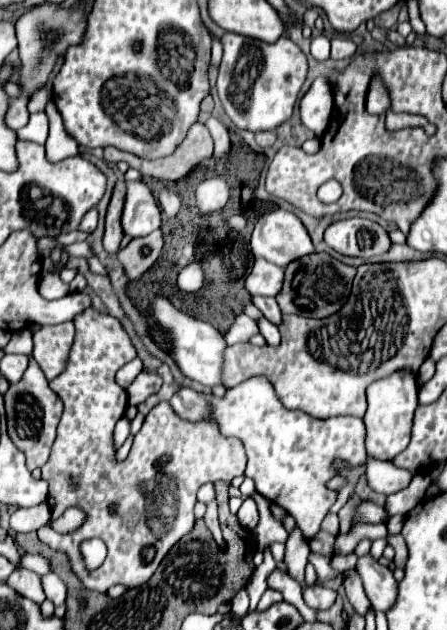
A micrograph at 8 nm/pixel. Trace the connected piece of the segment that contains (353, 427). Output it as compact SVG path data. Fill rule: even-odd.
M251 377L247 383L227 389L225 397L181 387L171 397L169 405L181 419L213 419L223 437L241 439L249 457L245 477L255 481L255 489L263 497L281 505L307 539L319 533L323 517L335 503L337 493L325 487L325 481L335 475L331 463L337 457L351 465L359 465L367 459L363 419L333 417L321 421L303 411L289 411L279 403L273 385L265 377Z

